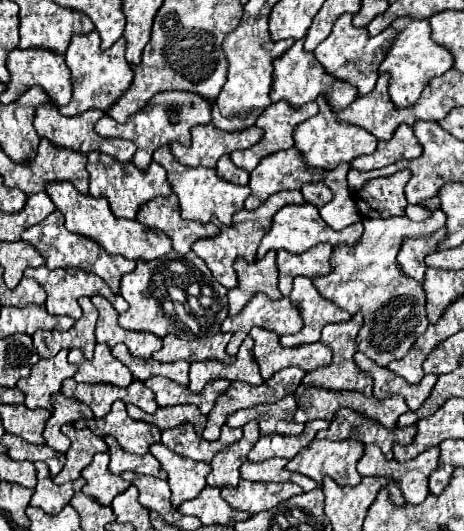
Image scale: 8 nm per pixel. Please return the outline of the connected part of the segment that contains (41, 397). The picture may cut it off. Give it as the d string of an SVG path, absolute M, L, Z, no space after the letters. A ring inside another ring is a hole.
M60 351L54 357L48 359L40 359L34 367L28 379L20 379L18 387L26 393L26 401L24 405L30 409L38 409L38 407L46 407L52 409L52 401L50 397L54 393L60 391L60 385L64 379L74 377L76 373L76 365L68 363L68 351Z

